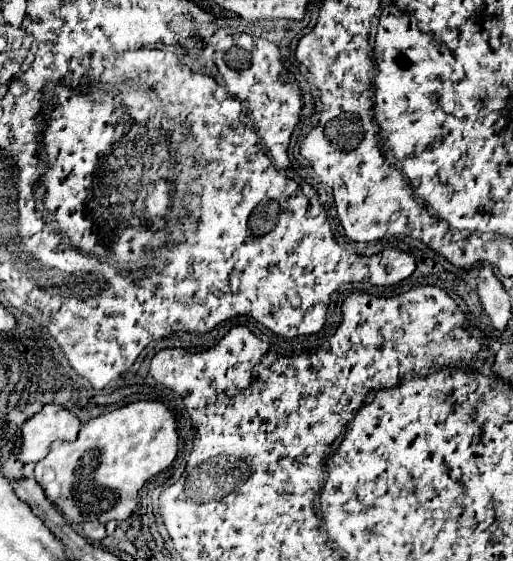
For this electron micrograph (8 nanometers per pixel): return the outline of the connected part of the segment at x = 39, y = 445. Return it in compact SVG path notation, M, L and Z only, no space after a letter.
M44 405L42 411L38 411L32 419L28 419L22 425L22 449L18 459L22 463L36 463L40 459L44 459L48 455L48 447L50 443L62 439L62 441L76 441L78 437L78 429L80 429L80 421L76 415L72 415L70 411L66 411L60 405Z

